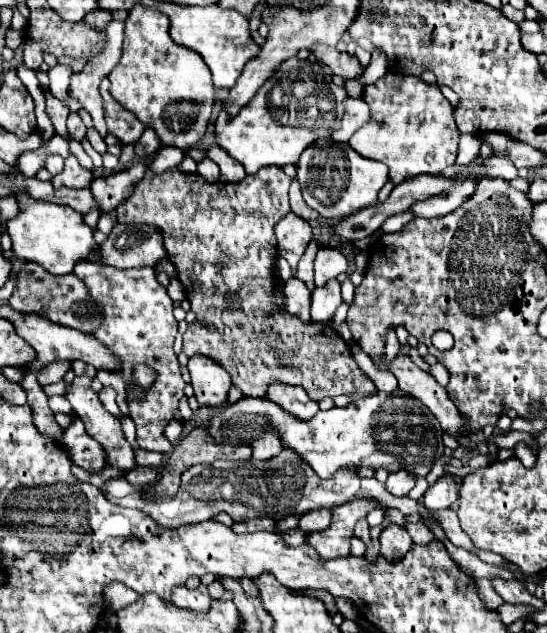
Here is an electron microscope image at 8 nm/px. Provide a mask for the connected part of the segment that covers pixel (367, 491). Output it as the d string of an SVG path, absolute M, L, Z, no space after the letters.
M283 450L279 456L275 456L269 462L219 460L213 464L195 464L191 470L193 470L193 476L189 476L189 474L181 476L181 486L179 486L177 496L173 496L173 498L159 496L159 498L155 498L153 504L147 504L141 500L143 486L133 486L125 478L107 482L101 486L101 490L103 490L105 498L111 500L113 504L143 510L145 514L149 514L153 520L157 520L159 524L163 524L167 528L177 528L187 522L209 520L219 512L227 512L233 518L233 522L247 522L251 518L263 518L263 516L271 516L275 520L281 520L289 514L303 514L307 510L317 510L317 508L335 508L335 506L351 502L355 498L375 498L377 502L381 502L387 508L401 510L403 516L413 516L413 518L427 522L429 530L435 534L435 538L447 540L441 524L437 520L429 518L429 510L425 504L411 500L407 496L403 496L403 498L389 496L387 488L381 482L377 482L375 478L359 478L355 472L337 472L333 478L323 480L323 478L315 476L315 472L307 464L303 464L303 460L299 460L297 454L293 454L289 450Z

